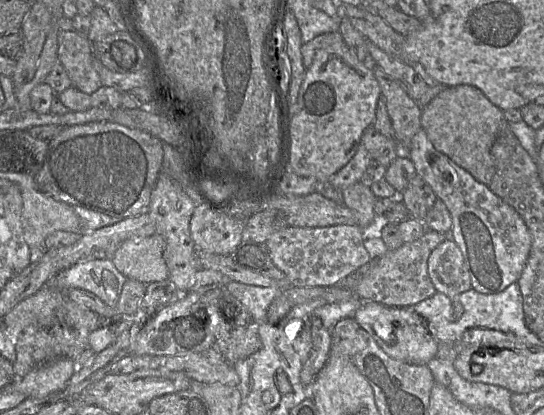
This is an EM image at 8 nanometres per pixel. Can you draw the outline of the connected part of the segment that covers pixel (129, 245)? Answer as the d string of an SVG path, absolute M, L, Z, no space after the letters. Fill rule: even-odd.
M158 233L141 239L128 239L116 251L112 261L127 279L144 284L168 279L164 259L166 241Z

